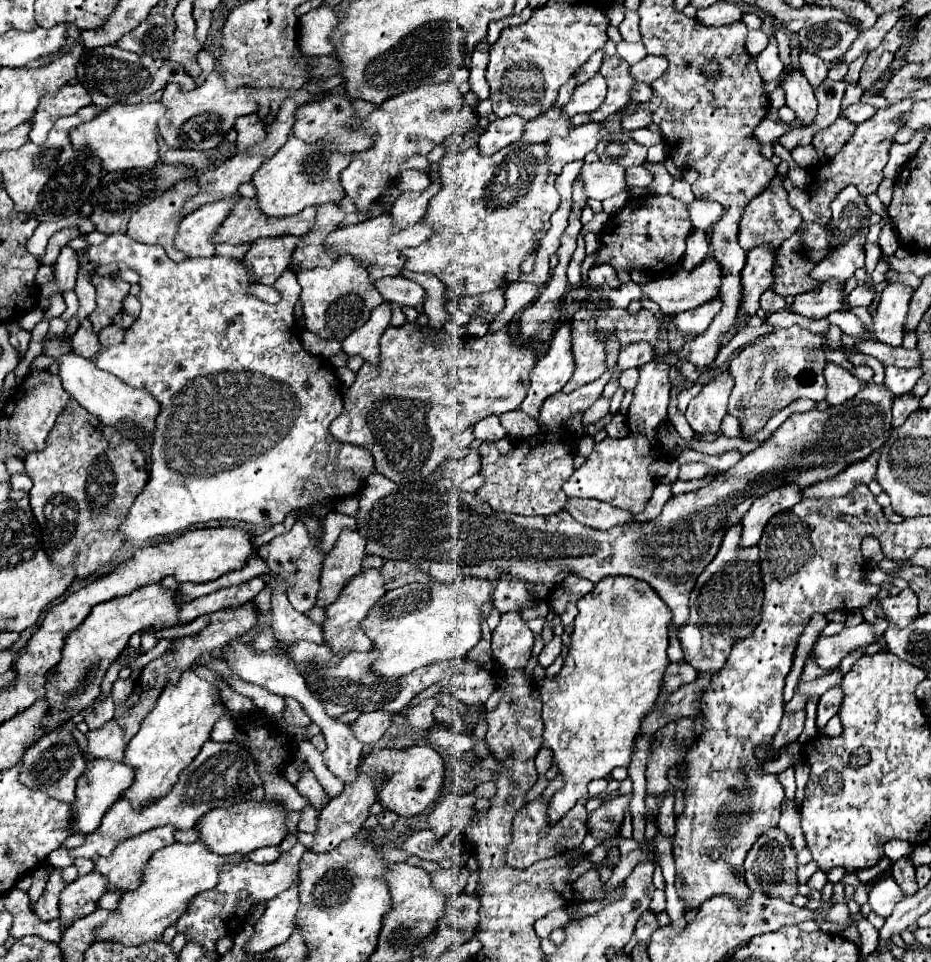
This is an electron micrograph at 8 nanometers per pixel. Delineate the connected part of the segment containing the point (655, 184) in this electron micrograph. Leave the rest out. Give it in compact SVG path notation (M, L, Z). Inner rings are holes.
M645 164L645 168L655 176L655 180L649 184L649 192L667 194L675 182L675 176L671 176L661 164Z

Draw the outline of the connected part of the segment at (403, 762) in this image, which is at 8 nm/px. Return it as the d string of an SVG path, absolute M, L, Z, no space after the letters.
M411 746L405 750L373 750L361 764L363 770L375 768L381 776L379 802L383 808L395 812L397 816L415 816L427 810L439 794L443 792L443 782L447 774L447 760L431 746Z

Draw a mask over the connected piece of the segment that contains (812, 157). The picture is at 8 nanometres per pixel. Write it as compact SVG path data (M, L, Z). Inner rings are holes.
M807 144L807 146L795 146L795 148L791 150L791 156L793 156L793 160L795 160L799 166L803 166L803 168L809 168L809 166L817 164L817 160L819 160L817 150L815 150L811 144Z

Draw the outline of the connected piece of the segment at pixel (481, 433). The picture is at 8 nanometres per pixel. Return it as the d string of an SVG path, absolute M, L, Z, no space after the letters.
M497 416L483 418L483 420L479 420L473 428L475 428L475 438L487 440L487 442L495 442L495 440L501 440L501 438L507 436L507 432L505 432L503 426L499 424L499 418L497 418Z

